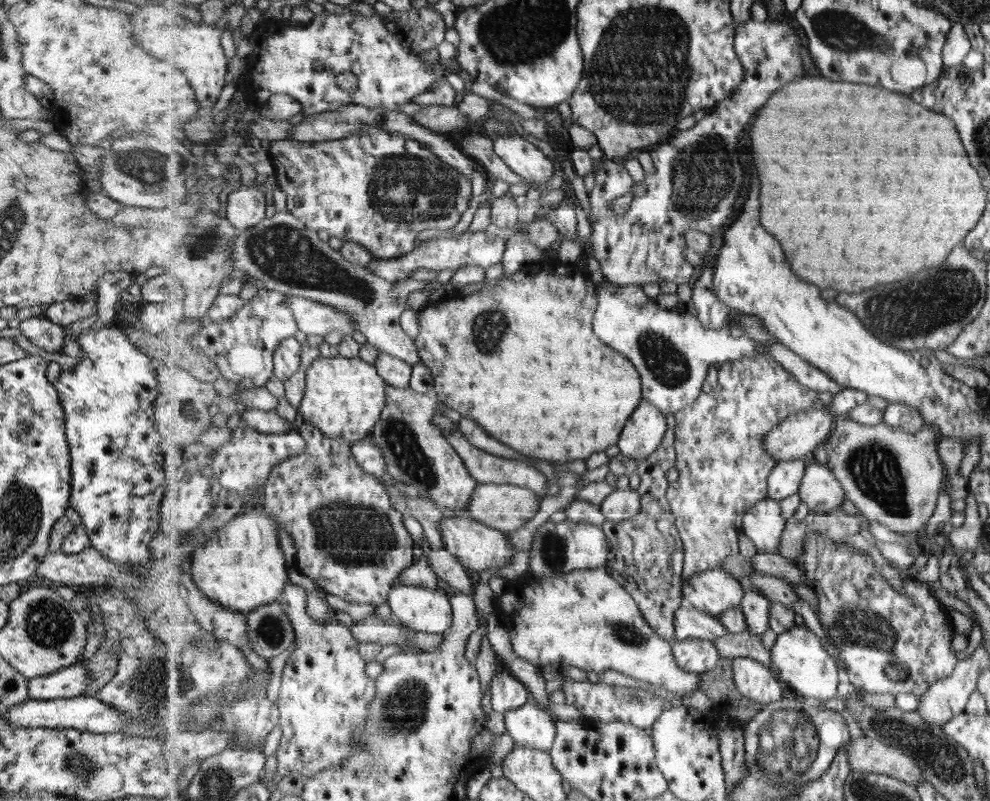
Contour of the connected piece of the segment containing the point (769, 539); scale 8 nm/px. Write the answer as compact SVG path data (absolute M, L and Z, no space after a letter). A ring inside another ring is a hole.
M767 496L747 509L742 533L753 540L759 553L779 553L786 522L779 501Z

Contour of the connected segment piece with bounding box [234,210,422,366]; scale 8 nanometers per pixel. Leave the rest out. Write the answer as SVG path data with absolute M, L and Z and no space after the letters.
M288 210L275 213L253 228L240 230L234 242L234 259L236 269L244 270L245 278L251 278L259 286L280 290L290 296L318 300L336 309L347 311L356 324L356 330L361 332L373 347L392 354L411 366L422 362L415 340L404 331L400 323L401 315L407 309L405 294L397 292L395 283L377 276L372 270L359 264L349 262L341 254L340 249L333 250L327 242L319 238L317 231L307 228L304 222L295 218Z

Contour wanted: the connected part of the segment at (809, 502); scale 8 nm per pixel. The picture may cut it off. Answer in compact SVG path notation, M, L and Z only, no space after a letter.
M813 458L807 464L807 472L798 492L801 502L809 512L830 513L839 509L846 498L846 492L829 467Z

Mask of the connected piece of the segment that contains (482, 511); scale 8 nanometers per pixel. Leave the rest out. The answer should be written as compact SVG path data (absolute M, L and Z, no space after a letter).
M478 483L467 514L495 530L513 534L537 516L542 499L534 490L516 484Z

